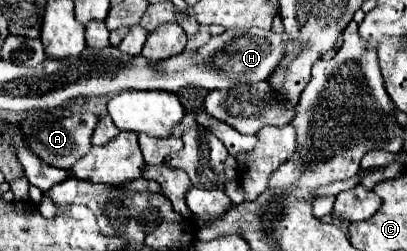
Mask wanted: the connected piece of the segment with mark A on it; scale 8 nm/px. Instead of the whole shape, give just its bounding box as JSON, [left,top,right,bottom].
[19,112,99,168]

